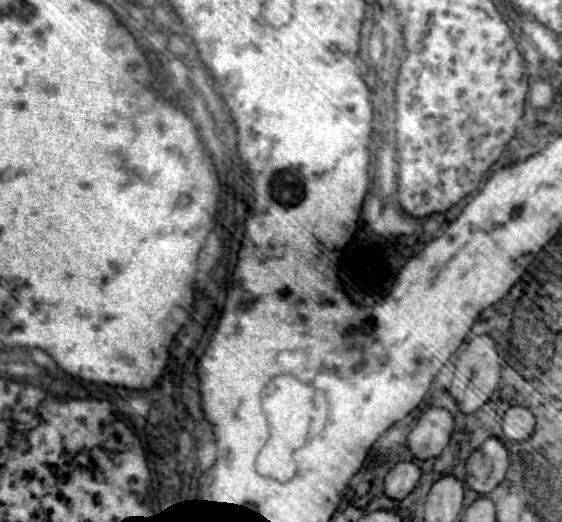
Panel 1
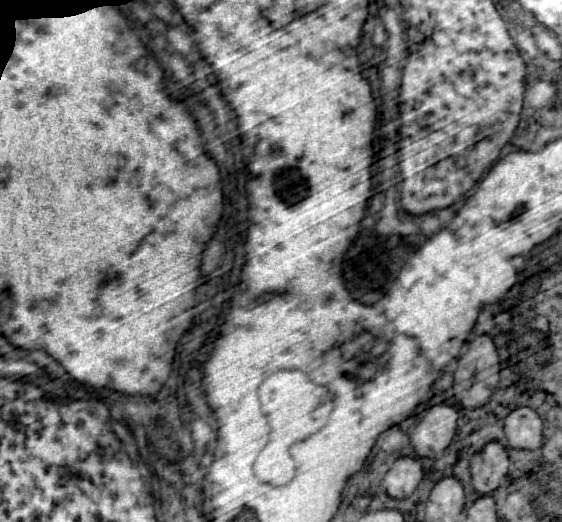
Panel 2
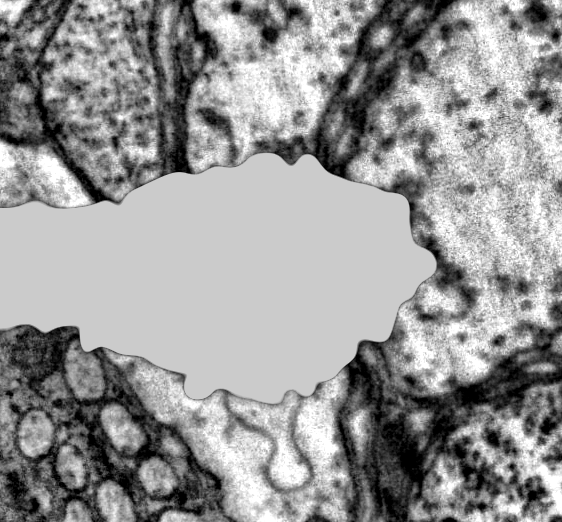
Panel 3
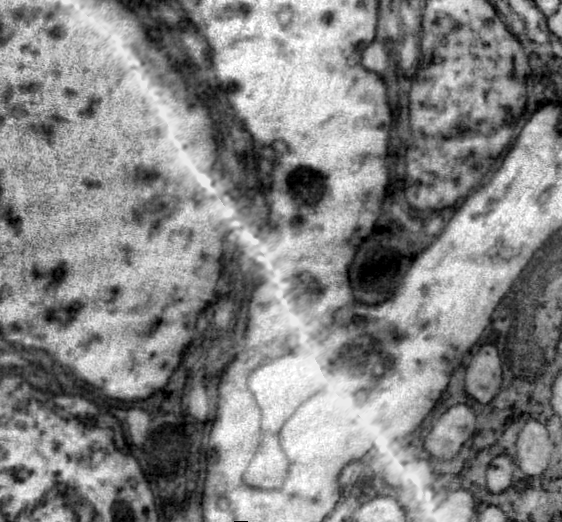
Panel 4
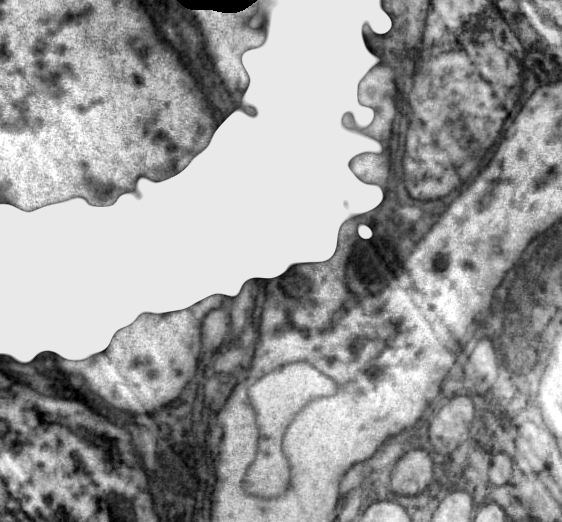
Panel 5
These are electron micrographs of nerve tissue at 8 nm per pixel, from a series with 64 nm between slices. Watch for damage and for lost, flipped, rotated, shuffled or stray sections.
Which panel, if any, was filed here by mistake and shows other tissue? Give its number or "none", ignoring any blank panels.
none

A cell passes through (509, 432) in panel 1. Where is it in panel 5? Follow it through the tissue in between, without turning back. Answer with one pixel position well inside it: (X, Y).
(530, 455)

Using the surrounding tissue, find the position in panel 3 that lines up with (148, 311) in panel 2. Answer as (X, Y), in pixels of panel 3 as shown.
(413, 311)

